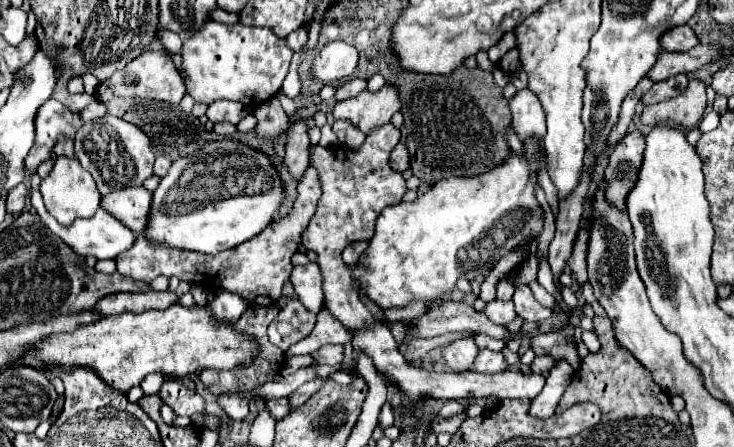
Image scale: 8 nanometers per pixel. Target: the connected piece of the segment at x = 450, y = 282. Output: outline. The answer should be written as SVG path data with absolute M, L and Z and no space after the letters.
M529 137L523 143L523 155L515 151L501 165L475 177L449 177L431 185L413 203L397 203L385 207L377 219L375 235L369 241L365 255L359 257L359 267L353 269L353 277L365 287L367 295L381 309L403 307L413 299L435 299L455 289L459 277L473 281L479 275L489 275L495 263L507 253L515 251L521 241L537 239L545 225L545 209L535 199L539 183L539 167L547 167L547 155L543 143Z

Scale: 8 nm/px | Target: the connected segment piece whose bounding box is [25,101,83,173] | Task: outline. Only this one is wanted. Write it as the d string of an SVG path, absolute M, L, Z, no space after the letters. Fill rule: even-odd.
M47 101L45 105L41 105L35 117L35 133L37 133L35 145L31 147L25 161L27 171L35 173L41 163L51 159L51 151L55 143L61 137L73 139L81 125L83 125L81 115L69 111L63 103Z

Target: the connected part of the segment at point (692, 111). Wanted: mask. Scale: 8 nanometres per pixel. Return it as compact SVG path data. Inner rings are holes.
M689 79L689 85L677 97L647 105L641 113L641 121L645 125L655 125L659 121L673 121L675 125L693 129L705 115L705 107L707 107L705 83L699 79Z

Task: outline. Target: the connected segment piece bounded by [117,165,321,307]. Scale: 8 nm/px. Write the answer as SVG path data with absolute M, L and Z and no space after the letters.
M309 165L305 169L305 173L297 185L297 191L299 191L299 197L297 197L291 213L279 221L273 221L273 225L269 225L269 229L263 229L251 241L245 241L245 243L241 243L233 249L221 251L217 255L203 255L203 253L167 247L161 243L157 245L157 243L149 241L145 235L139 235L137 241L133 243L133 247L129 251L121 253L121 257L117 257L117 271L121 271L121 275L129 275L143 283L149 283L157 275L165 275L165 277L175 275L181 281L189 281L189 283L211 281L215 287L227 289L231 293L239 293L251 305L263 305L263 307L275 305L277 299L281 297L281 287L293 269L291 257L301 243L301 233L307 229L309 219L313 217L317 201L321 197L321 181L319 181L319 173L313 165Z

